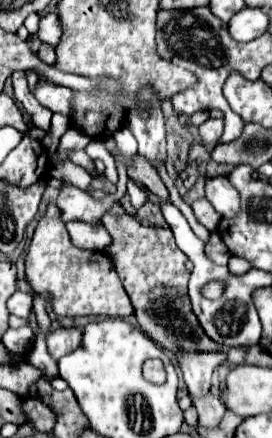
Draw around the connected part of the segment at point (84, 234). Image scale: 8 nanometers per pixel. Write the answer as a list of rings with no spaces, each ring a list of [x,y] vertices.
[[[66,223],[66,229],[70,233],[72,245],[76,245],[78,249],[104,251],[104,247],[110,243],[110,237],[102,225],[92,227],[90,223]]]

